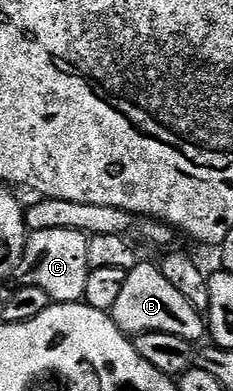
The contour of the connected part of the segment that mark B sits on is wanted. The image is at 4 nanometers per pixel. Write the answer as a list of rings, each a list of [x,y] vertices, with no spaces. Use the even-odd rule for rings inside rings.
[[[138,262],[134,268],[128,269],[127,282],[123,282],[123,290],[119,294],[119,299],[115,302],[111,315],[114,322],[121,327],[121,331],[126,334],[162,332],[163,334],[175,334],[184,340],[197,342],[200,341],[200,336],[204,337],[207,332],[206,317],[197,312],[195,306],[191,306],[191,302],[187,302],[187,298],[183,298],[183,294],[179,294],[179,290],[175,290],[175,286],[171,286],[171,282],[167,282],[167,278],[162,274],[156,263]]]

